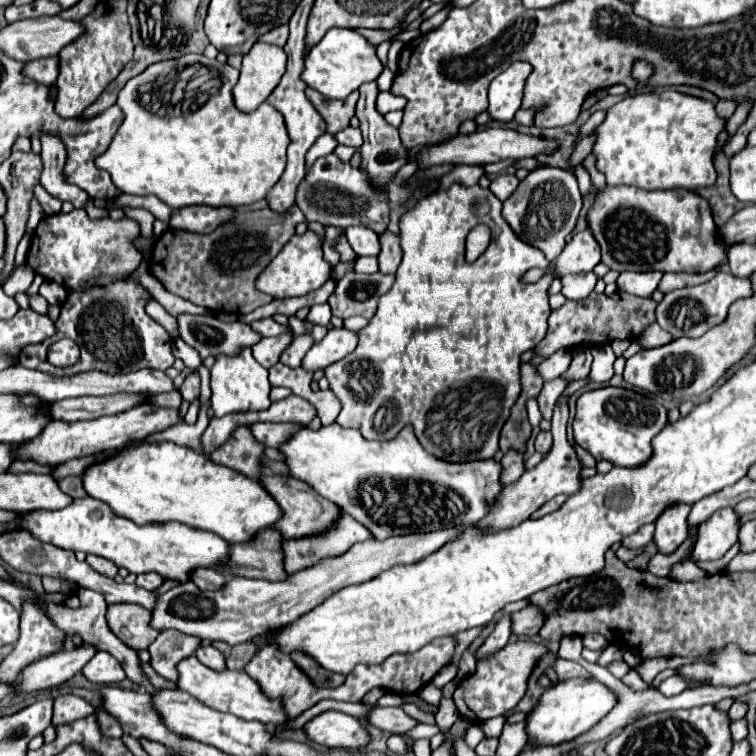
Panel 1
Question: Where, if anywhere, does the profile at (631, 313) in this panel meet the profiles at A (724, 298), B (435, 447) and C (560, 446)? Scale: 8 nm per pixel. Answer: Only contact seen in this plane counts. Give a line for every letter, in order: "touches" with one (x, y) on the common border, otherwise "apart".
A: touches (654, 313)
B: touches (546, 330)
C: apart

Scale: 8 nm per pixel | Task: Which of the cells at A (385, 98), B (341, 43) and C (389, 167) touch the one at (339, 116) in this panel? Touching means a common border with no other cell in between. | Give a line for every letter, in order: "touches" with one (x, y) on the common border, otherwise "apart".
A: apart
B: touches (329, 98)
C: touches (356, 103)

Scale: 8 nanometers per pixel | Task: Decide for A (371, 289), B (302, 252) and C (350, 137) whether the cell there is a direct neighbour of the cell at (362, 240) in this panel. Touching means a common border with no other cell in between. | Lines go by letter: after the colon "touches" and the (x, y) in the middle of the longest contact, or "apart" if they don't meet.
A: apart
B: apart
C: apart

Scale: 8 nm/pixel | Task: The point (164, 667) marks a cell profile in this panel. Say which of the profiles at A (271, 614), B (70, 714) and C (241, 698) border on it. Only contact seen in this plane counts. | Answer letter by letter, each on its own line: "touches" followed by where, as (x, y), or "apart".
A: touches (182, 631)
B: apart
C: touches (178, 663)

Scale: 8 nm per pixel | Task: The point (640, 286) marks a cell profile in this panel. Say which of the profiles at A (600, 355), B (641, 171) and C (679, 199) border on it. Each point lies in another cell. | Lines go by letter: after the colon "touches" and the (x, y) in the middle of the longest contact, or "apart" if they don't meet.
A: apart
B: apart
C: touches (641, 271)

